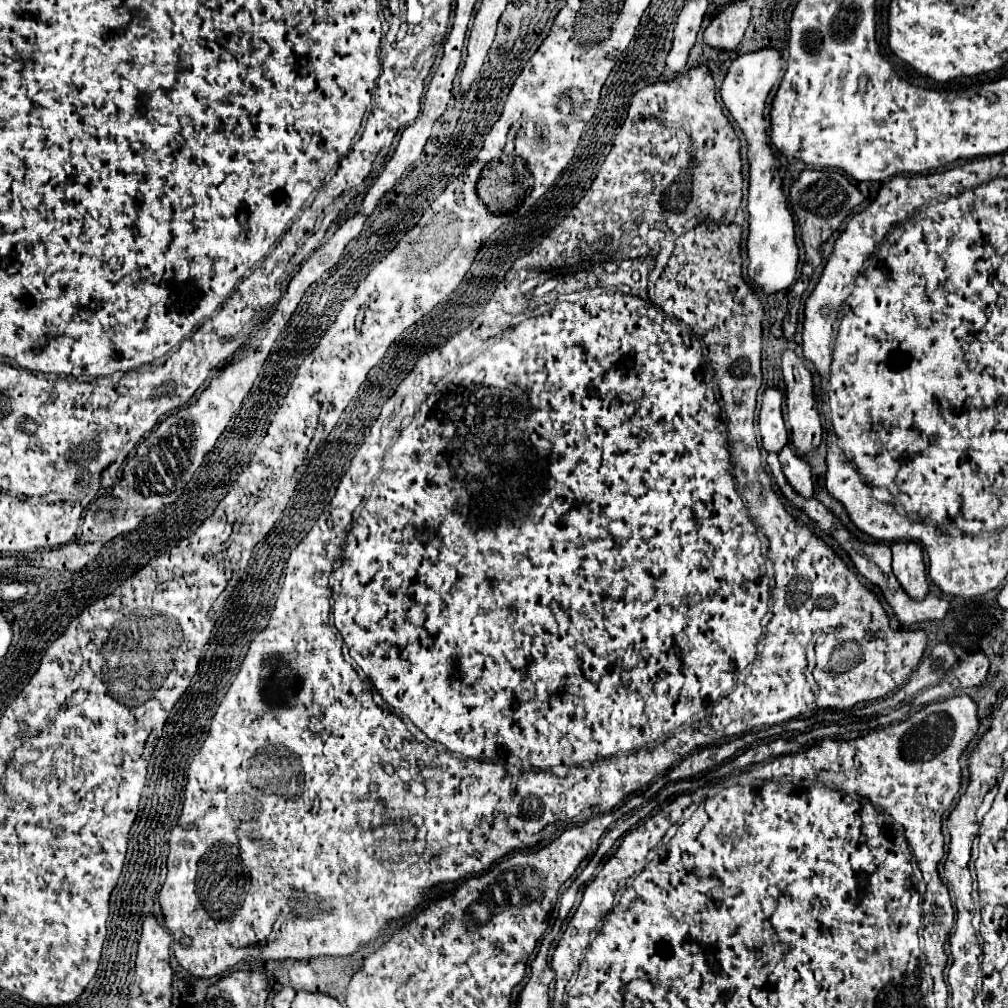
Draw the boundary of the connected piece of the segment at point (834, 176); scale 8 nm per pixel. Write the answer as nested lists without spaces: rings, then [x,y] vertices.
[[[802,171],[800,177],[792,183],[788,193],[796,223],[800,227],[802,245],[806,249],[806,261],[802,267],[802,275],[812,275],[814,269],[822,263],[820,247],[822,243],[842,227],[842,223],[854,213],[854,207],[858,207],[864,197],[862,193],[848,181],[848,177],[840,171]]]

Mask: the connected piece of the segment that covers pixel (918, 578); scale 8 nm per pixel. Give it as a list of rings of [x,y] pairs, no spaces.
[[[902,541],[892,545],[892,567],[902,589],[914,599],[922,601],[928,595],[926,565],[922,559],[920,545],[912,541]]]

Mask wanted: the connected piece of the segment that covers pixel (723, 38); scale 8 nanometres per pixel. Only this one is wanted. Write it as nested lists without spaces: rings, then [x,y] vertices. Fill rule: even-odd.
[[[738,1],[720,11],[704,31],[704,43],[716,51],[732,51],[740,45],[750,21],[750,7]]]

